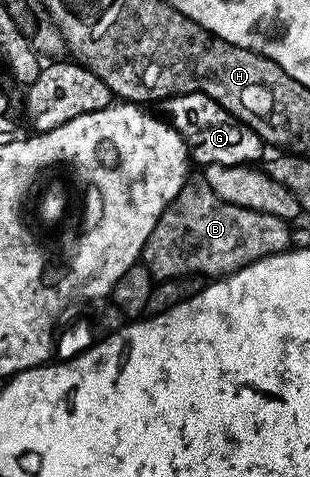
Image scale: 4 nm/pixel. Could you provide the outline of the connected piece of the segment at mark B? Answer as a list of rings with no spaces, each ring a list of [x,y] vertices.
[[[185,184],[178,191],[147,236],[140,261],[153,279],[199,274],[216,280],[255,260],[290,249],[290,223],[286,219],[225,202],[204,184],[191,185]]]

